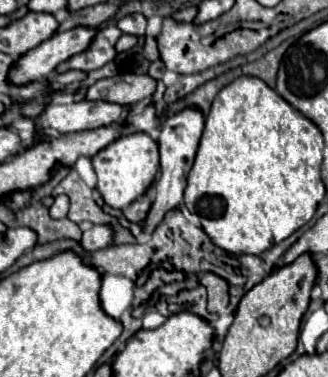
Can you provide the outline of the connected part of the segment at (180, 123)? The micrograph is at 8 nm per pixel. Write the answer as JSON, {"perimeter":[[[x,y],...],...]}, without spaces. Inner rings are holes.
{"perimeter":[[[186,107],[166,119],[166,125],[160,131],[160,141],[158,141],[160,143],[160,179],[154,185],[156,197],[154,197],[152,209],[150,209],[150,213],[146,217],[146,225],[144,225],[144,229],[148,233],[152,233],[160,225],[160,221],[164,219],[164,215],[168,211],[172,211],[174,207],[178,207],[182,203],[182,195],[186,189],[186,177],[188,177],[188,171],[192,169],[202,131],[204,131],[204,113],[200,109],[192,111],[192,107]]]}

